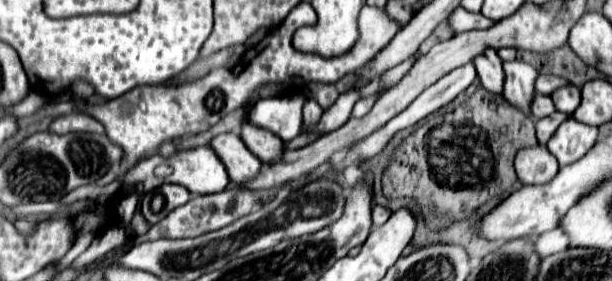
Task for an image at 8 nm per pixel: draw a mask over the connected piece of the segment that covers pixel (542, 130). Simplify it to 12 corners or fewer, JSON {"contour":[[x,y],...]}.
{"contour":[[561,112],[537,120],[537,140],[547,144],[567,116]]}

